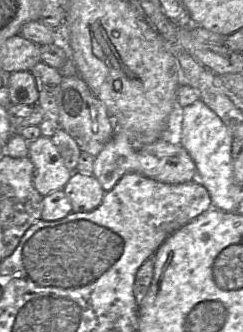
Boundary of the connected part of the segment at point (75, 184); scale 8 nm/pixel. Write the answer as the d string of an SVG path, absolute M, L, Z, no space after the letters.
M73 171L64 192L72 205L73 212L89 212L97 208L105 191L93 174Z

